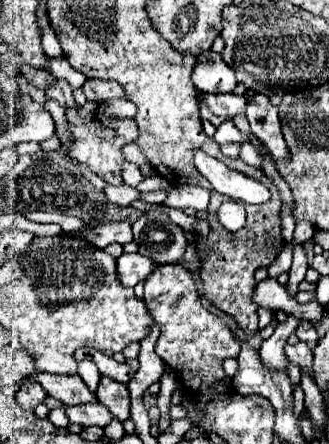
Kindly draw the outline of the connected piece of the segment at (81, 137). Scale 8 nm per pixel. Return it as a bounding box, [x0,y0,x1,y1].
[65,103,137,185]

